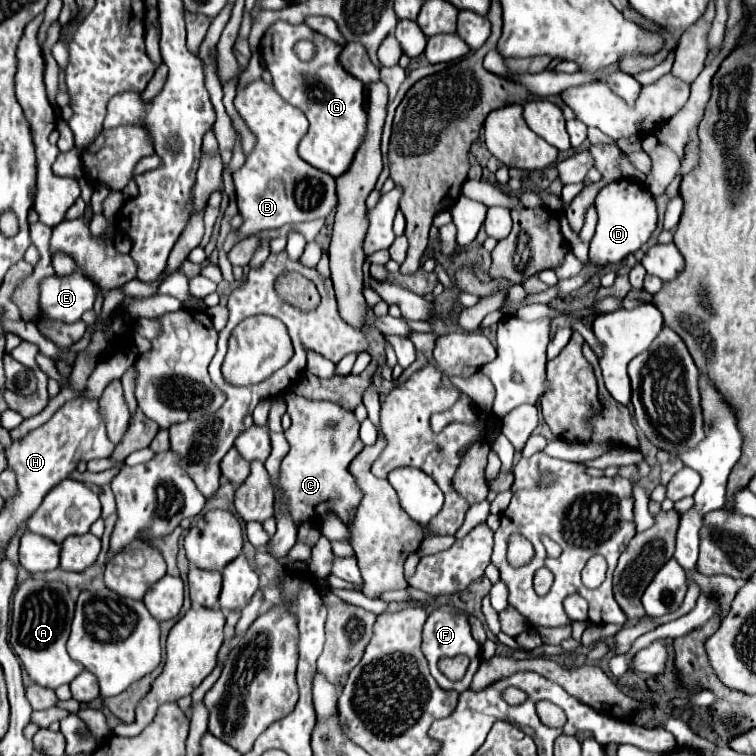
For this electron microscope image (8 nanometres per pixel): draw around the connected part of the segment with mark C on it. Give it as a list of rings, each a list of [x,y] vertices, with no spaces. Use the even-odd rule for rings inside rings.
[[[296,393],[288,395],[286,405],[288,405],[288,415],[292,417],[290,429],[284,431],[284,435],[286,435],[288,443],[290,443],[290,451],[282,461],[278,487],[286,495],[286,503],[288,503],[288,510],[292,515],[293,521],[296,521],[296,525],[298,525],[298,523],[302,523],[306,519],[316,519],[316,517],[324,515],[326,511],[332,511],[346,523],[350,519],[350,513],[354,511],[354,507],[362,499],[362,491],[358,489],[354,477],[348,471],[350,461],[364,447],[360,437],[358,437],[360,425],[356,421],[354,413],[346,411],[346,409],[342,409],[336,403],[330,403],[330,401],[308,401],[304,397],[298,397]]]

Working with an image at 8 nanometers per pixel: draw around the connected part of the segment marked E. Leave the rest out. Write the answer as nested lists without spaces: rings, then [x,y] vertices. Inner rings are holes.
[[[80,271],[70,275],[52,275],[40,281],[40,321],[48,323],[48,317],[62,323],[76,323],[84,311],[92,309],[96,289],[90,279]]]

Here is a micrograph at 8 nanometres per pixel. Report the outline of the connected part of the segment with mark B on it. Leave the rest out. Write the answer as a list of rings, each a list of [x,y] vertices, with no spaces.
[[[262,79],[250,83],[246,89],[238,89],[238,95],[234,99],[234,107],[244,119],[246,127],[256,135],[256,145],[246,157],[246,163],[234,171],[234,185],[236,185],[236,201],[238,211],[244,219],[242,227],[238,229],[238,241],[246,239],[248,235],[266,231],[266,229],[278,229],[282,225],[296,225],[304,221],[314,219],[326,219],[334,207],[336,207],[336,191],[334,191],[334,179],[314,167],[310,167],[306,161],[298,155],[298,143],[302,135],[308,131],[308,119],[298,111],[294,105],[286,103],[274,89],[272,83],[264,83]]]

